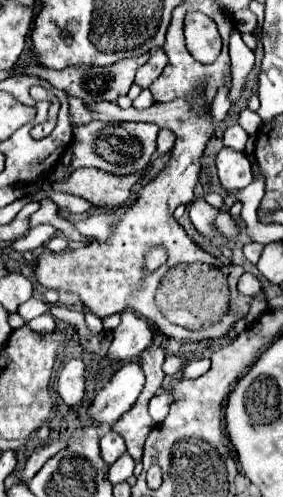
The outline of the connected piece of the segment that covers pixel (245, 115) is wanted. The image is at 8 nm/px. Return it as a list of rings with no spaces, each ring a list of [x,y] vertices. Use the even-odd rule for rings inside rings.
[[[248,108],[242,110],[239,114],[238,119],[239,125],[248,132],[249,135],[256,135],[260,126],[262,126],[262,121],[259,115],[252,112]],[[256,119],[256,122],[254,122]]]

